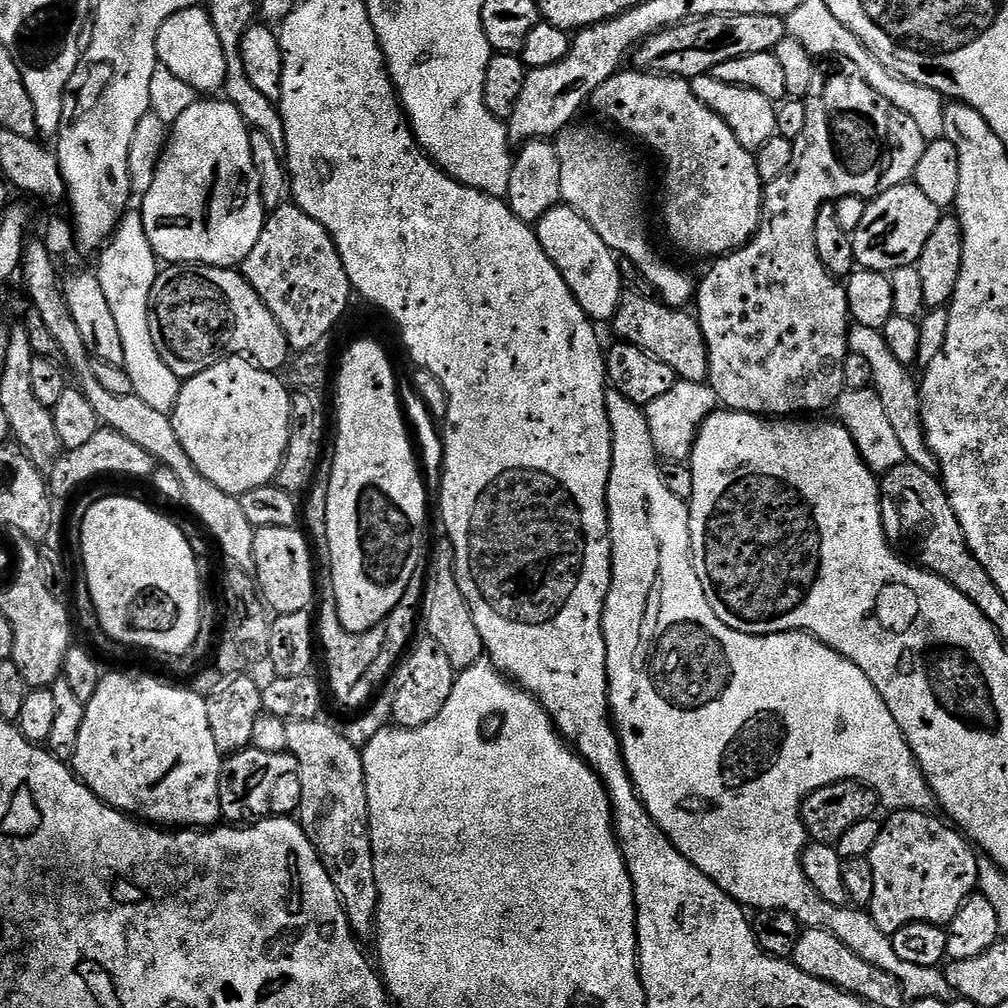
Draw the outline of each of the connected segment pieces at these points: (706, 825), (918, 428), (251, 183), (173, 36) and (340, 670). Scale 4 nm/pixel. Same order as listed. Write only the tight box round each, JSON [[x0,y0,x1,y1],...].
[[604,379,954,1001],[848,323,940,474],[138,98,266,270],[156,7,228,94],[318,578,386,700]]

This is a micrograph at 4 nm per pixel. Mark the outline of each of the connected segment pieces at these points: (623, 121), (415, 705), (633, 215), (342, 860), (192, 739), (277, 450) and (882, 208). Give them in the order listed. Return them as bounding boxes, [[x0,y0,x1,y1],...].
[[590,70,765,258],[393,634,458,728],[554,126,694,309],[286,718,380,938],[70,670,225,830],[170,354,292,498],[852,182,941,274]]

